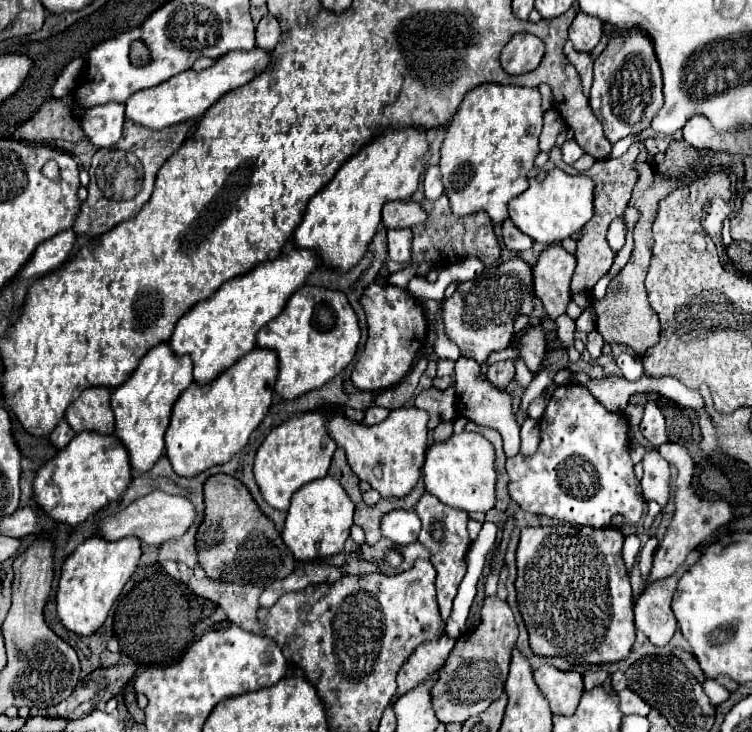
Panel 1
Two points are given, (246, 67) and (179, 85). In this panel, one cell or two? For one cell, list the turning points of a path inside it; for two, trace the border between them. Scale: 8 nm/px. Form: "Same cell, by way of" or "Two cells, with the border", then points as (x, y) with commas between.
Same cell, by way of (243, 66), (235, 74), (198, 87)

